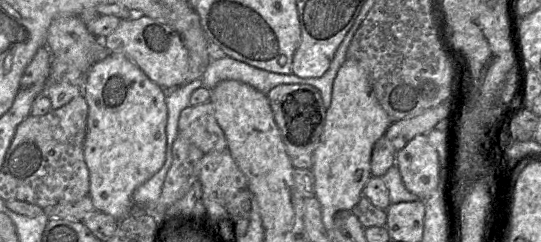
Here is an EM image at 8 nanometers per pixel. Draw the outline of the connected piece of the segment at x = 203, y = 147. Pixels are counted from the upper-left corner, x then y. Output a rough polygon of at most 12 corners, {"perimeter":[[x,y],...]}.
{"perimeter":[[211,101],[182,110],[177,136],[228,150]]}

